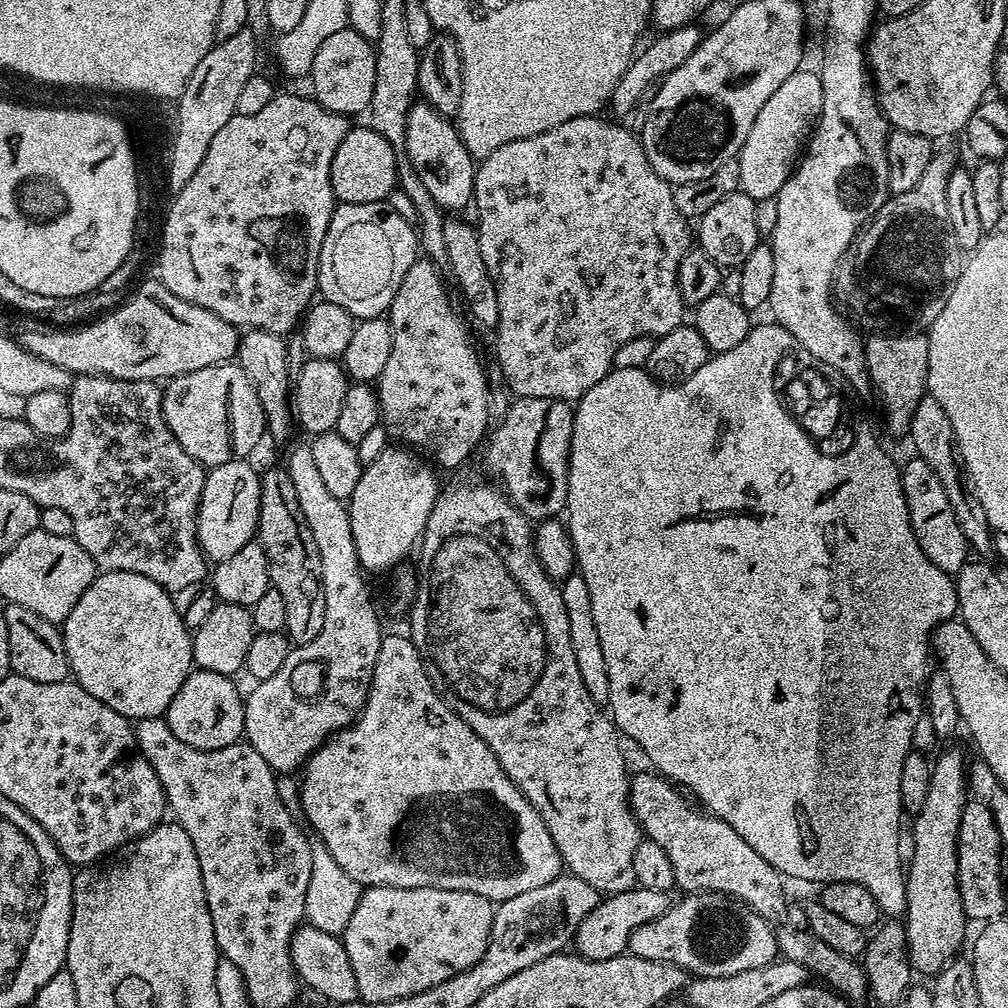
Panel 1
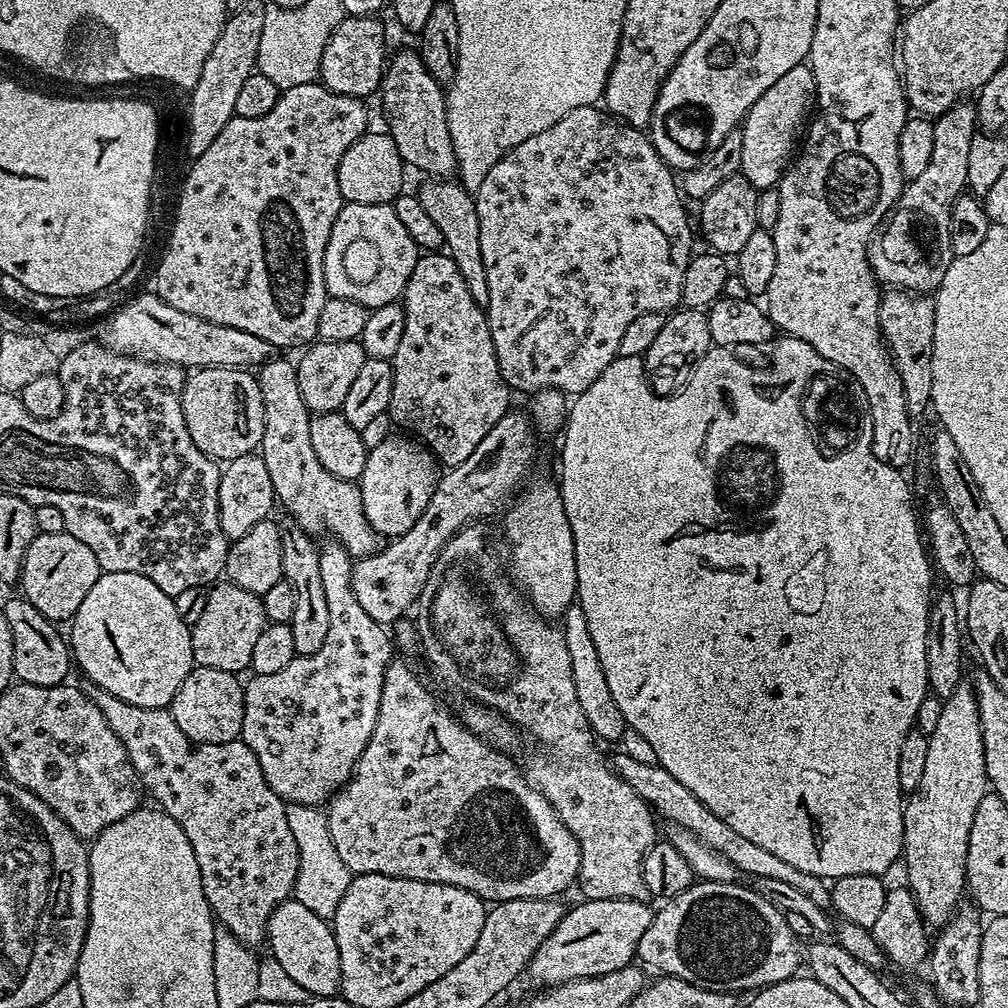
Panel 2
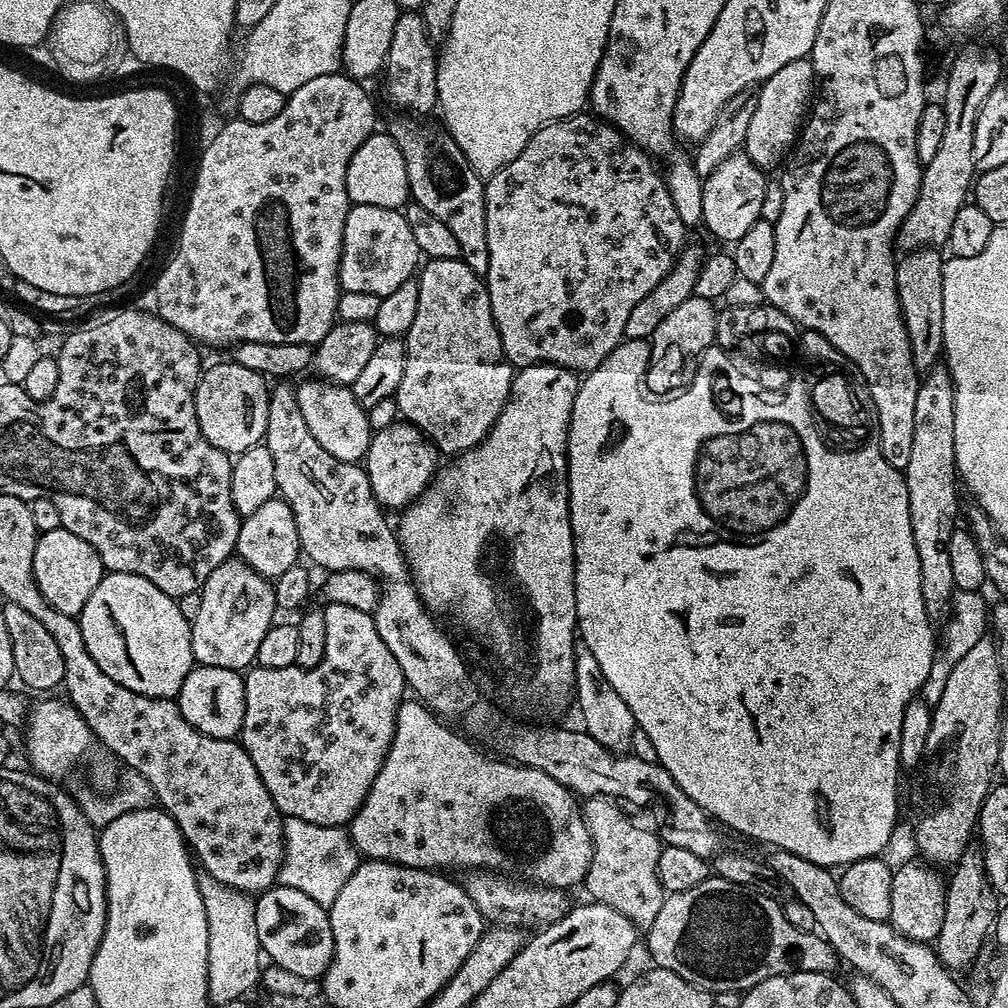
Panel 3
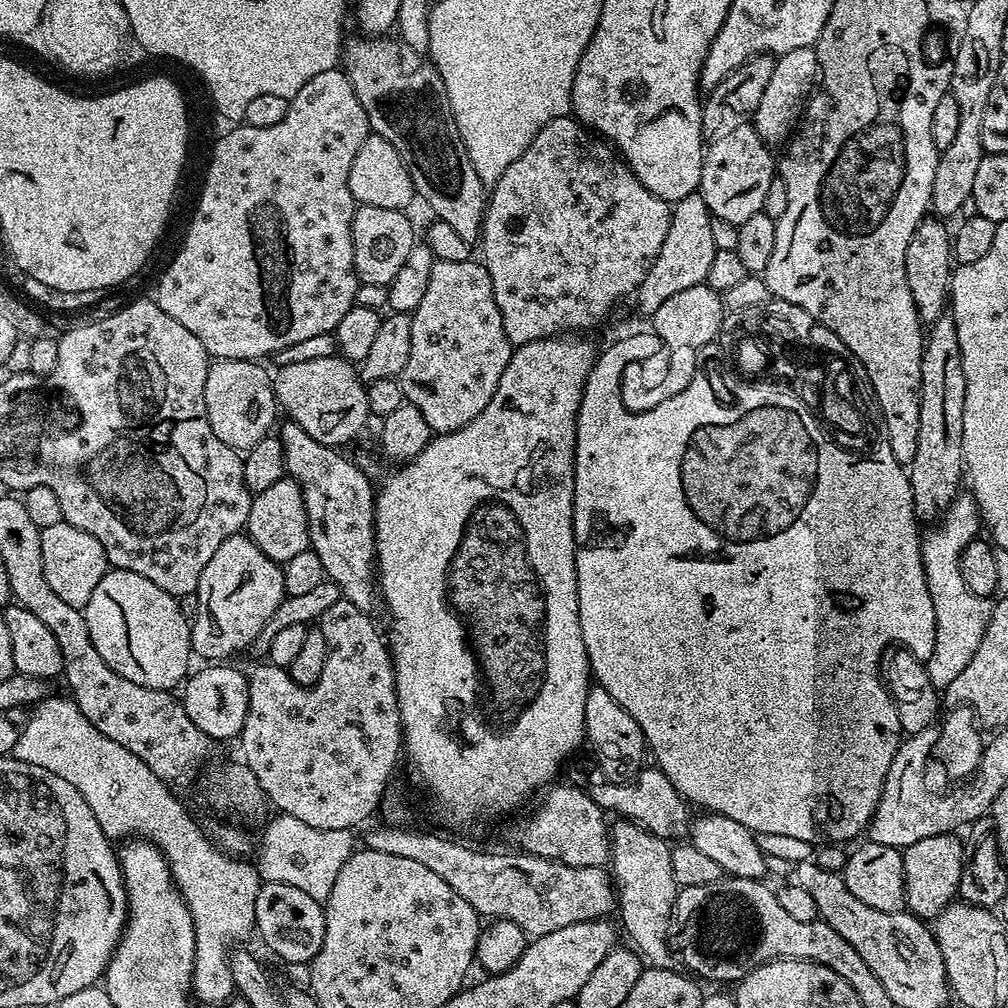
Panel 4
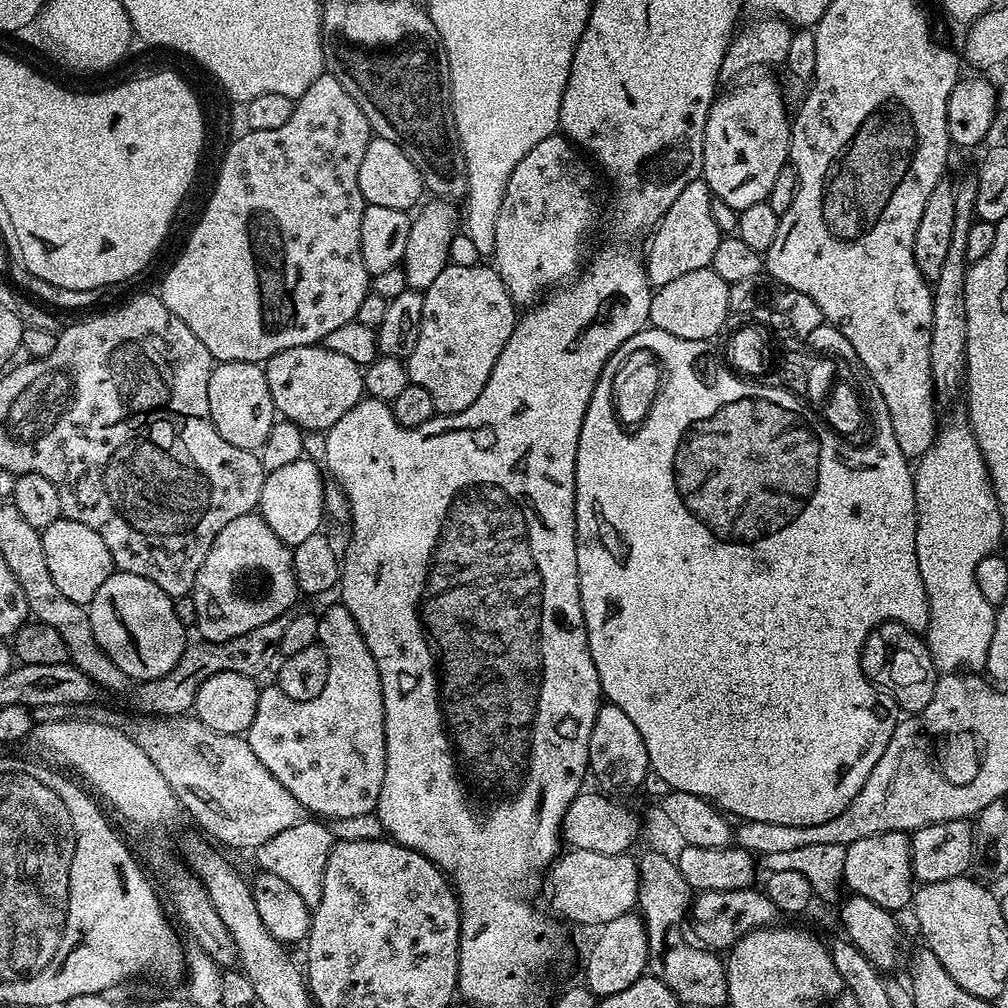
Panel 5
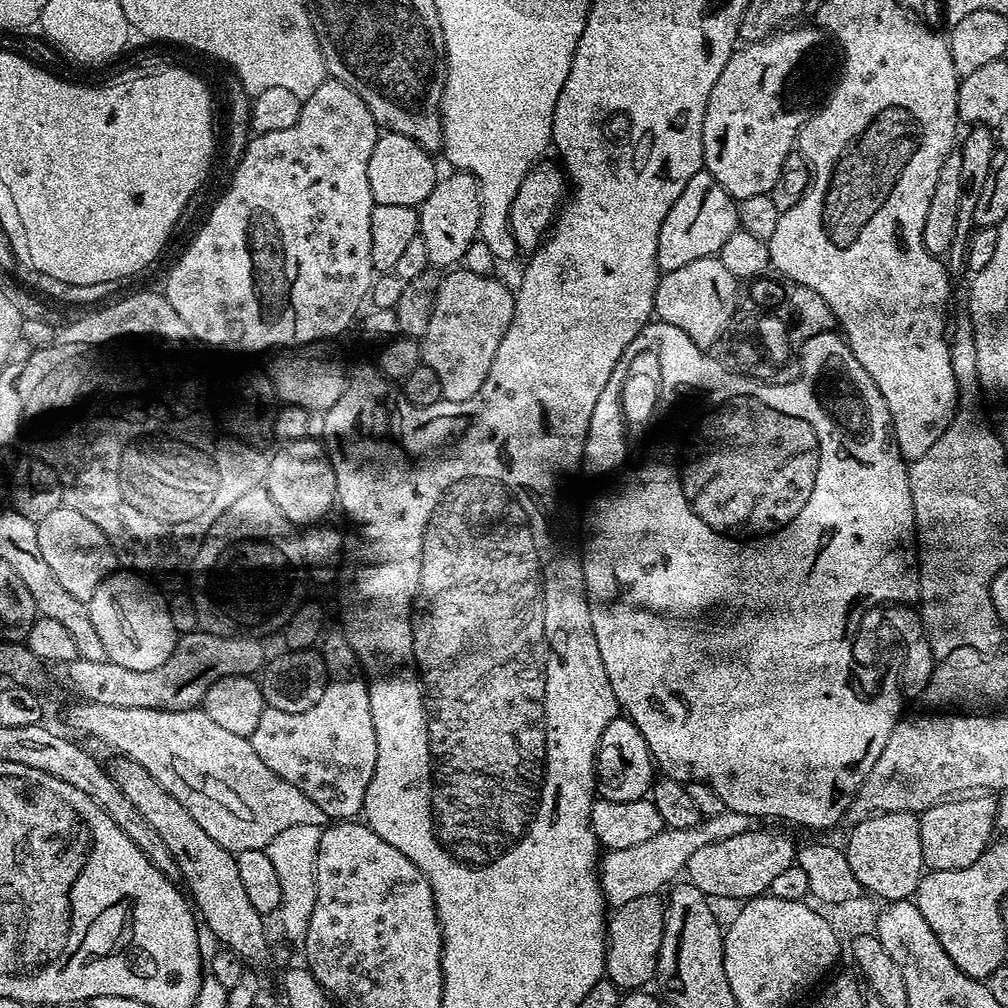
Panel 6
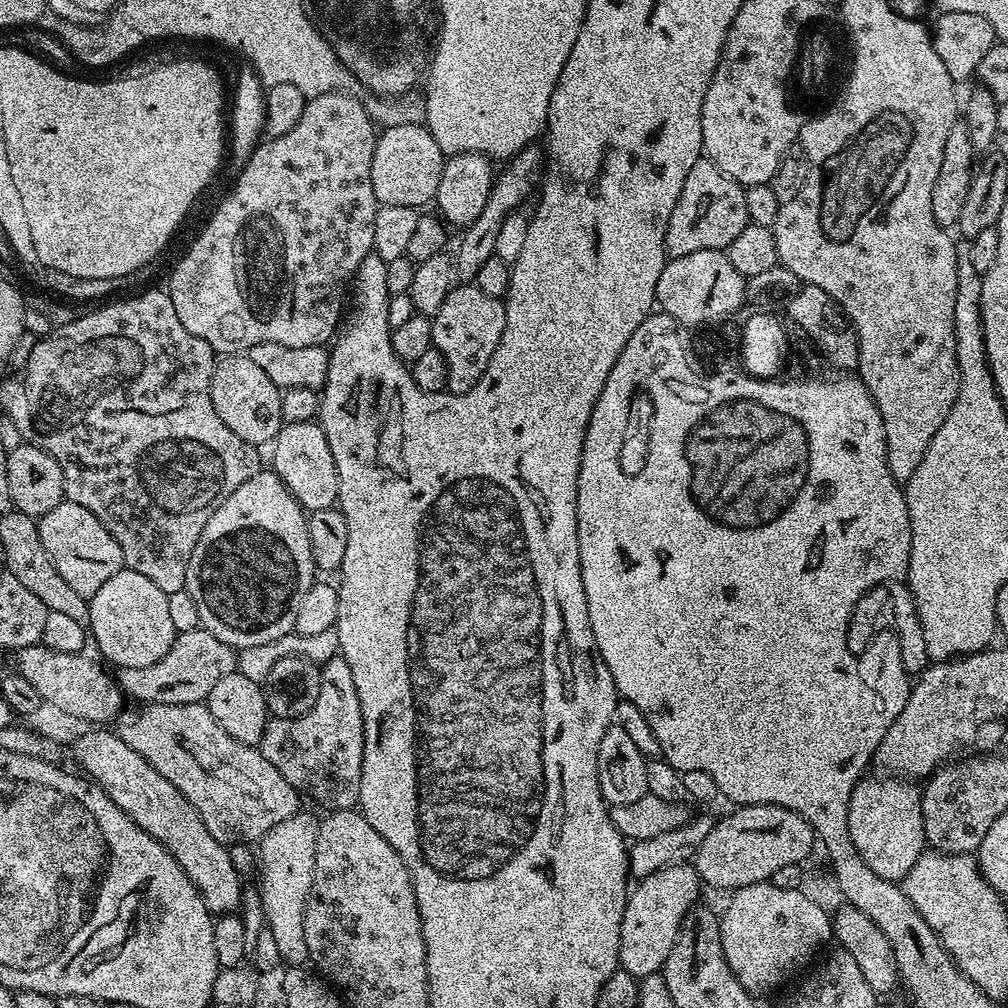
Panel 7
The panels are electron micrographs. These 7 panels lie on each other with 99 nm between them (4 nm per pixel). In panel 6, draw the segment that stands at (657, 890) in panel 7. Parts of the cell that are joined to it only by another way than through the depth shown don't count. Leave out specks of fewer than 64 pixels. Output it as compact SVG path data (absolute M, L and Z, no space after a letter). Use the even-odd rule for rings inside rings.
M659 895L634 898L607 917L606 979L621 990L644 990L653 983L664 933L665 901Z

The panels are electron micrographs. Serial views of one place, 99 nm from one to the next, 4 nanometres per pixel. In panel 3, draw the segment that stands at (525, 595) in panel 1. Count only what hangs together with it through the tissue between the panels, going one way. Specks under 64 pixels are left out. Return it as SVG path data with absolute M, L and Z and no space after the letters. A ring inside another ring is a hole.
M607 796L587 797L582 804L582 815L592 839L592 857L584 876L583 891L588 891L595 903L610 906L618 910L618 914L626 914L636 929L646 930L654 922L658 910L662 910L666 895L658 882L660 837Z

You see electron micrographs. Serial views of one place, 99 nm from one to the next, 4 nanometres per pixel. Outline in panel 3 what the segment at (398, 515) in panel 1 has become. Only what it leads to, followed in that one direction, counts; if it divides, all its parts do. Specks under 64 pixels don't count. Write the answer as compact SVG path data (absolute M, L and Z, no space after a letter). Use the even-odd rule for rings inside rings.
M395 422L384 429L373 431L362 467L368 474L370 490L381 508L403 510L432 483L438 471L436 459L438 453L424 433L410 423Z

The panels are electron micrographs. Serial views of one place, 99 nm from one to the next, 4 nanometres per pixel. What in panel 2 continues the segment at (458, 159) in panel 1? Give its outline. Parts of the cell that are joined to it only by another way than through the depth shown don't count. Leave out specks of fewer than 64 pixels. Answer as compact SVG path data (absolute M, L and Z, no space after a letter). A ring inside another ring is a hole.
M419 51L400 52L396 57L387 61L384 70L384 79L381 80L378 89L378 96L384 99L384 112L388 115L386 131L394 138L398 146L398 154L404 159L409 169L417 168L420 172L429 172L427 175L432 178L448 178L457 171L458 163L454 142L450 136L448 125L448 102L445 89L426 70L426 62L422 62Z

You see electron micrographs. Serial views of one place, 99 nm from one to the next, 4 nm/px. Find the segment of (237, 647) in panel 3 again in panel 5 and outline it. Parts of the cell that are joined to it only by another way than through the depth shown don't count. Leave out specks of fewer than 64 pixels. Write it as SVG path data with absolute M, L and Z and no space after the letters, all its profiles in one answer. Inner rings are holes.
M256 512L242 514L242 518L234 518L234 522L226 522L226 526L222 526L218 538L214 538L214 546L210 546L210 554L206 554L206 562L202 562L202 566L198 570L196 587L193 588L191 595L196 600L196 623L194 628L195 631L200 631L200 634L198 634L200 640L226 642L238 634L246 634L246 630L254 630L254 626L262 626L262 622L270 622L274 618L285 615L289 611L287 608L295 602L296 596L298 597L296 579L294 578L292 548L284 544L282 538L278 538L278 534L274 534L274 530L270 530L270 526L266 526L266 522L259 514Z

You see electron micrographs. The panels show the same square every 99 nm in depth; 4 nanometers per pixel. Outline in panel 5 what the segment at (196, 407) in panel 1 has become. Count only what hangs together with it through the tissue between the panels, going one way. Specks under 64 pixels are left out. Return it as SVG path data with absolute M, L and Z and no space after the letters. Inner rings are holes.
M233 360L217 363L210 374L208 397L210 418L218 434L222 434L230 446L259 450L262 442L266 442L266 434L270 434L270 426L278 419L276 407L270 398L270 386L266 386L263 367Z

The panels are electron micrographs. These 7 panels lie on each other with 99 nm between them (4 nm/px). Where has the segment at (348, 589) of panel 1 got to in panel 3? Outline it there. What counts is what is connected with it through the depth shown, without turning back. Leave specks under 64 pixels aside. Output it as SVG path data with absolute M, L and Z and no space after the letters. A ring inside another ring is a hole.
M328 604L323 609L323 614L326 618L326 654L322 654L322 662L318 662L318 666L313 668L253 666L243 673L246 710L238 740L244 745L246 754L250 754L250 762L254 762L254 770L258 770L266 790L270 790L270 798L274 798L276 808L281 814L287 818L302 818L302 822L314 822L314 826L338 828L347 825L352 815L360 808L384 761L384 755L388 752L388 746L392 741L393 730L396 728L396 712L406 696L406 685L402 670L398 670L398 662L394 662L394 654L390 654L390 650L386 650L386 642L378 638L378 630L369 613L341 604Z

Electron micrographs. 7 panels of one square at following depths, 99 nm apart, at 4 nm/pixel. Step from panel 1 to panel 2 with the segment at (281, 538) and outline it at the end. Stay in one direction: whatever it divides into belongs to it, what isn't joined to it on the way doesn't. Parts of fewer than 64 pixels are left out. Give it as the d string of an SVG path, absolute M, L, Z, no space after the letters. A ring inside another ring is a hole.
M285 527L282 538L282 566L284 579L294 586L294 614L292 615L292 633L294 634L294 650L298 656L313 656L322 650L322 642L326 642L326 634L330 630L330 610L326 610L326 590L322 590L322 574L320 573L320 552L313 537L301 528Z

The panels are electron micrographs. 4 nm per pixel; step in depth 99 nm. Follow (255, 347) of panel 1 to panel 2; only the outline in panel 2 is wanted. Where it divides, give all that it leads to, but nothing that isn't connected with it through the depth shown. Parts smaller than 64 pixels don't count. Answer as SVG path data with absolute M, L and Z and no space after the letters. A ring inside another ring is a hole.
M273 358L259 365L258 379L260 393L262 394L262 406L264 407L264 433L258 449L259 455L266 462L266 470L270 470L270 482L276 491L276 500L284 503L284 508L293 516L295 527L301 528L313 538L321 538L329 532L331 539L346 549L353 558L361 556L373 556L382 547L380 533L370 526L370 522L364 513L362 506L362 490L355 480L343 480L326 470L322 462L318 460L318 454L314 454L314 446L310 442L310 422L312 416L309 413L306 402L302 398L302 390L298 390L298 374L296 364L293 361Z

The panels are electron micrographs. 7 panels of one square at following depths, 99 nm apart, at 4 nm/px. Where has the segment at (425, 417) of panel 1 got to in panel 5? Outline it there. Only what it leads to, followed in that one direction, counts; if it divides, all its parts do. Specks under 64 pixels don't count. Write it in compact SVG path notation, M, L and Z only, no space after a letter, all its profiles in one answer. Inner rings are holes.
M450 262L444 267L442 274L438 274L438 278L434 278L434 282L430 282L430 286L423 289L422 326L418 330L418 343L414 345L414 350L406 357L406 365L409 381L422 386L422 390L429 391L430 398L434 398L436 411L440 414L461 412L462 410L466 410L466 406L470 406L476 401L478 394L482 394L482 386L486 386L486 382L490 378L490 370L494 370L494 362L498 362L498 354L502 354L506 342L510 342L510 334L514 334L514 330L516 329L518 306L510 298L508 288L502 282L500 275L496 273L495 267L488 265L487 268L486 264L481 262L474 266L458 266Z

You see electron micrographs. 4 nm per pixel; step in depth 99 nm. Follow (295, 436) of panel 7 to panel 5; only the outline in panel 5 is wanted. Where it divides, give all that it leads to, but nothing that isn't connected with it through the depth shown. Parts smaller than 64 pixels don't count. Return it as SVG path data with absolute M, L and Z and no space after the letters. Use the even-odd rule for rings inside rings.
M301 458L289 462L279 470L267 473L262 482L258 514L266 522L266 526L270 526L270 530L274 530L274 534L278 534L278 538L282 538L282 542L289 546L295 546L298 542L310 538L310 534L321 531L320 523L326 515L324 507L325 473L319 463L316 465L314 461L308 459Z

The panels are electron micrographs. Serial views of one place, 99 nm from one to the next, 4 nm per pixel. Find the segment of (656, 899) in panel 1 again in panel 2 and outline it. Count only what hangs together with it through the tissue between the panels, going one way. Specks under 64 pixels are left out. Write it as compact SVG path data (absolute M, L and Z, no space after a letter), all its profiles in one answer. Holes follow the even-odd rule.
M584 900L577 908L569 907L565 911L562 922L554 926L550 938L538 946L534 958L526 969L527 979L532 979L536 986L551 986L565 984L578 978L590 978L598 974L610 974L610 970L622 970L633 963L638 942L642 934L646 934L646 926L650 926L654 915L651 903L643 900Z

